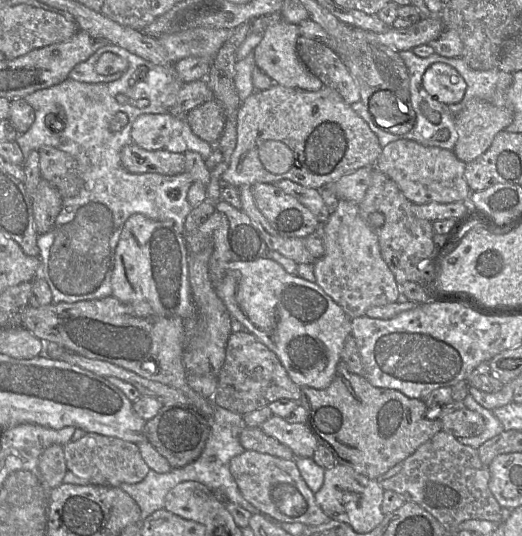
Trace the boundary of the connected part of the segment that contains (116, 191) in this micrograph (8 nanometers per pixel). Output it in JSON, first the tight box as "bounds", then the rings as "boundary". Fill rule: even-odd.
{"bounds":[16,43,192,303],"boundary":[[[106,43],[106,51],[115,53],[128,62],[128,68],[121,78],[110,83],[85,83],[67,78],[52,87],[38,90],[24,99],[35,111],[35,121],[24,134],[16,139],[22,150],[24,160],[31,151],[39,151],[44,146],[51,146],[70,154],[77,162],[82,179],[82,187],[77,196],[64,198],[59,215],[53,229],[39,234],[37,245],[40,249],[41,276],[48,283],[53,297],[53,303],[76,303],[80,301],[103,299],[112,295],[111,278],[115,262],[115,249],[127,219],[134,214],[142,214],[156,221],[172,221],[176,230],[184,234],[184,223],[192,208],[187,200],[187,194],[192,178],[186,172],[178,175],[161,175],[156,173],[134,174],[125,170],[121,164],[120,151],[125,145],[133,144],[131,130],[134,121],[142,114],[164,114],[175,105],[177,95],[184,83],[179,78],[174,64],[159,66],[151,63],[128,50],[111,43]],[[147,72],[152,84],[139,81],[139,76]],[[124,94],[128,103],[119,104],[116,96]],[[64,110],[64,119],[57,113]],[[118,112],[124,112],[128,117],[127,124],[120,131],[111,131],[110,122]],[[64,122],[62,130],[53,130],[52,124]]]}

